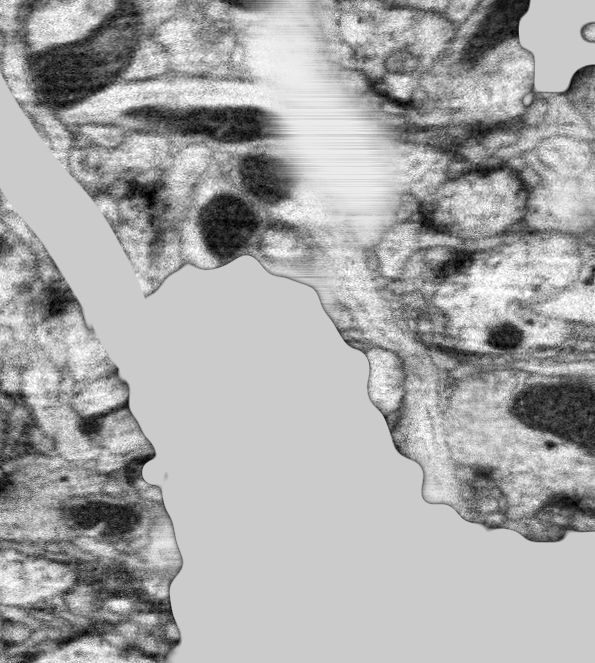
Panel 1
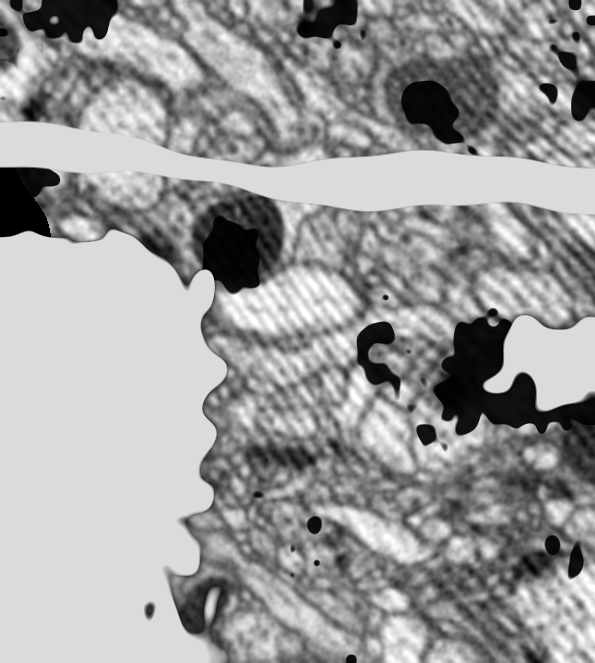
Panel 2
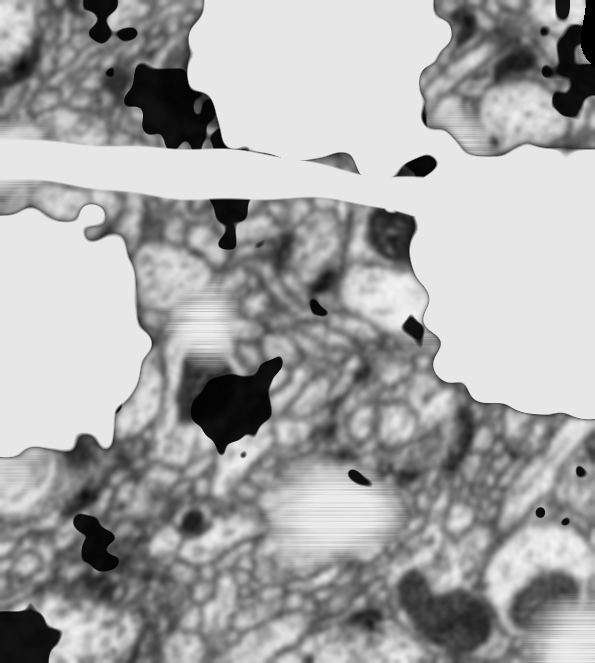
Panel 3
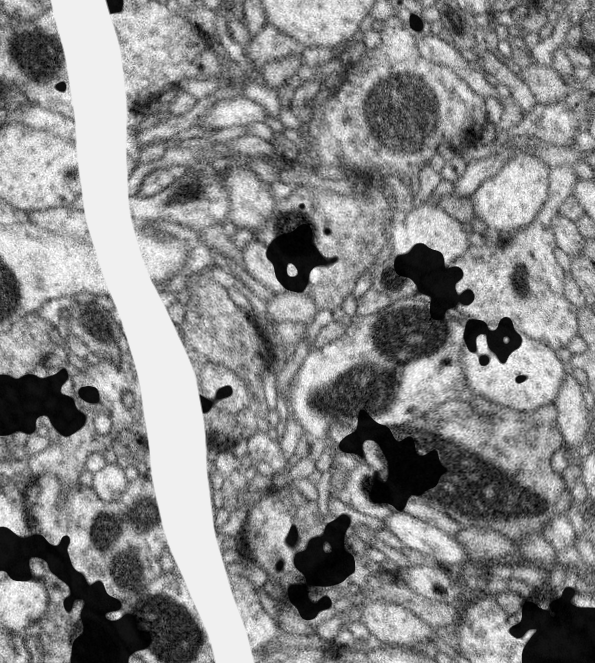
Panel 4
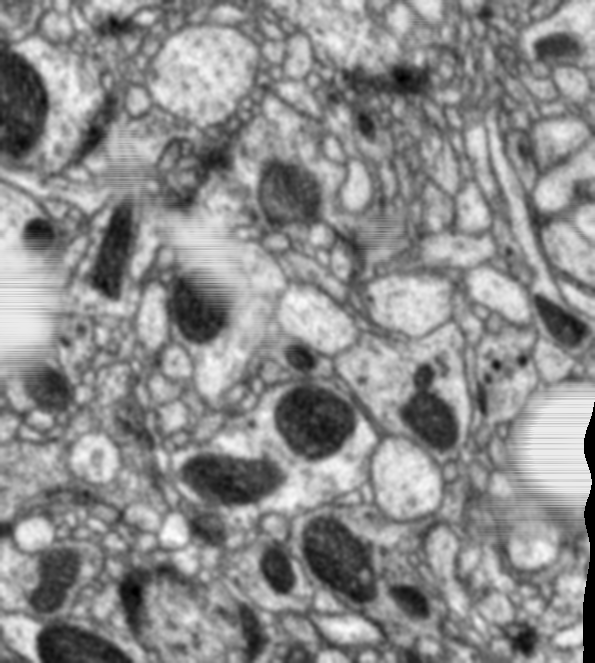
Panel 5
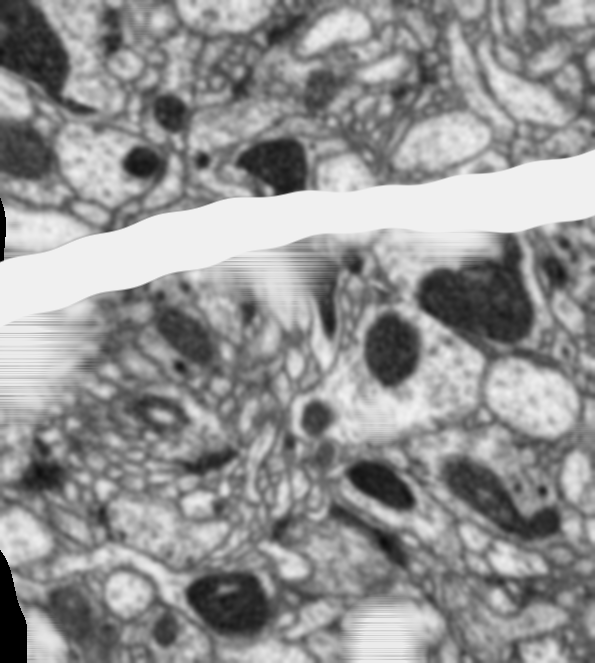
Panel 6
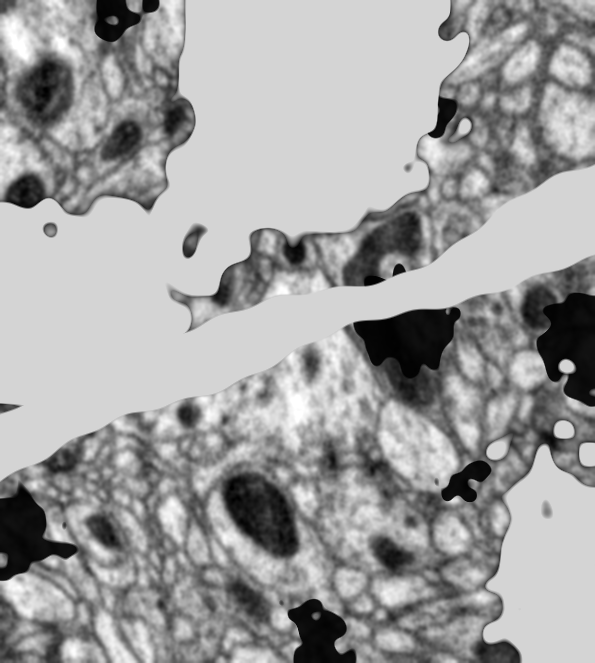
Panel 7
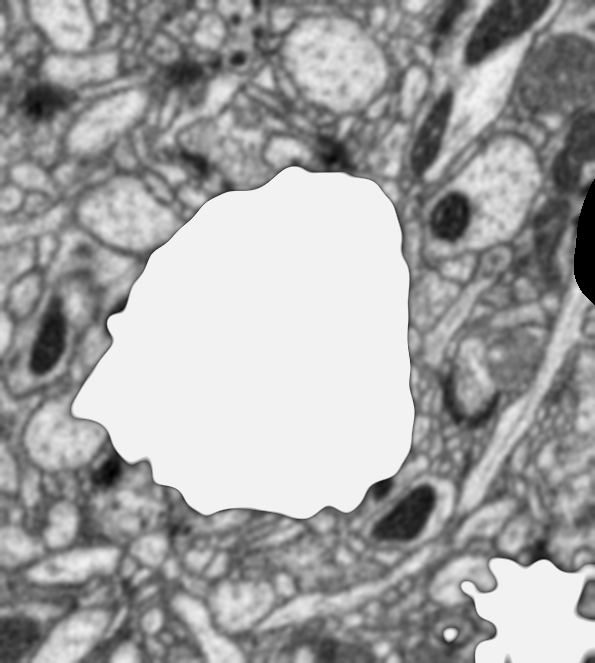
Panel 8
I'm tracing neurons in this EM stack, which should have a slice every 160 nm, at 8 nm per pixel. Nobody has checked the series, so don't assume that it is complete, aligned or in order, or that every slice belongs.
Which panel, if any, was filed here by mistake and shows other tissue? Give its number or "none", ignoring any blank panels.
1

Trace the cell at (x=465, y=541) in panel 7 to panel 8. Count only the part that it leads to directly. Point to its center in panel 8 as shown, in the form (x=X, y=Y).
(x=62, y=526)

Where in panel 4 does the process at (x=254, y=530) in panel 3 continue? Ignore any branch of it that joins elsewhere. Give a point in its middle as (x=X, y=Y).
(x=412, y=533)

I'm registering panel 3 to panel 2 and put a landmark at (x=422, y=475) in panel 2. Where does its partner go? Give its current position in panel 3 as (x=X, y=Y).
(x=210, y=462)

